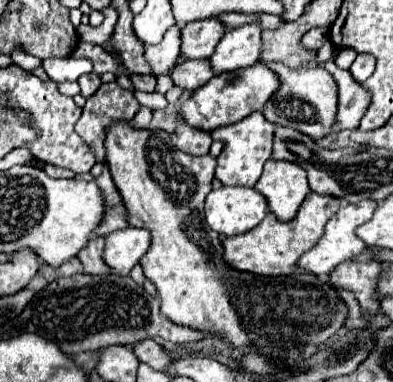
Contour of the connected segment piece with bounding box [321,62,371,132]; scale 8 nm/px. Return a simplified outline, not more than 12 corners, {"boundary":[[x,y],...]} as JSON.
{"boundary":[[335,62],[321,64],[337,82],[337,116],[331,132],[355,130],[369,92]]}

